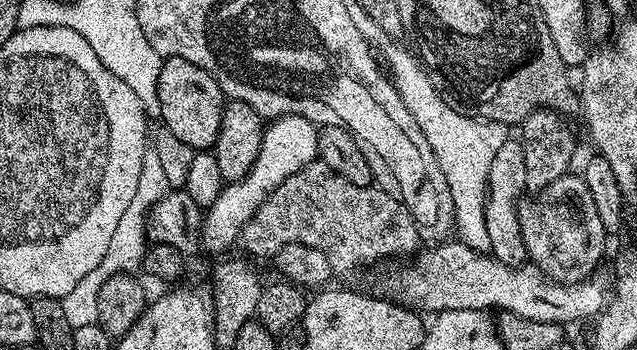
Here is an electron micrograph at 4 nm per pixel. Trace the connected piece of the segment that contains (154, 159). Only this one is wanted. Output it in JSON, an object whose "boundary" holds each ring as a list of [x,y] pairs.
{"boundary":[[[149,147],[144,151],[142,171],[138,175],[138,188],[134,190],[134,199],[130,199],[130,207],[126,207],[122,220],[114,230],[114,236],[110,238],[110,247],[106,247],[106,255],[102,255],[102,263],[98,263],[94,271],[87,273],[73,289],[66,291],[66,295],[59,298],[70,327],[77,329],[96,324],[96,300],[102,285],[114,275],[132,273],[143,266],[144,254],[150,248],[148,215],[162,198],[168,196],[169,192],[170,186],[166,183],[162,162],[159,161],[155,148]]]}

